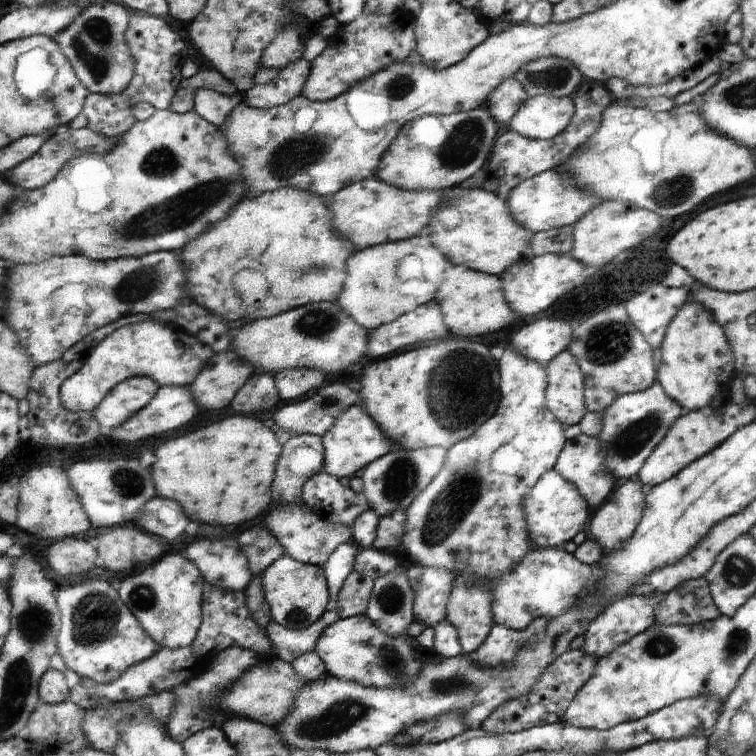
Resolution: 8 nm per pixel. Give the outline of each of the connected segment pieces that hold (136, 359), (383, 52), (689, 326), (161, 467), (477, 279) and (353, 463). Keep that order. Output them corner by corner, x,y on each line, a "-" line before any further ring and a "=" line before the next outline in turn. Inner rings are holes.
140,320
114,330
84,360
83,367
60,386
60,400
68,410
91,411
122,381
132,377
154,379
160,386
190,386
215,353
196,336
172,324
=
406,8
388,16
363,12
352,22
341,26
336,36
328,39
328,46
312,61
312,72
301,95
311,101
329,101
340,97
364,78
378,73
378,70
404,62
417,48
416,26
416,15
=
690,297
680,312
670,322
665,338
661,342
662,358
657,370
657,381
665,389
665,393
677,402
688,414
693,410
702,410
710,406
710,402
718,394
718,382
730,380
734,370
734,353
726,338
724,328
702,304
694,302
-
728,366
728,374
720,370
=
228,416
159,446
154,452
157,460
151,466
151,474
158,478
158,494
182,502
182,506
186,506
186,514
190,514
190,520
229,528
232,524
250,522
266,512
273,498
273,488
270,486
273,485
272,480
276,480
280,452
282,446
276,434
260,420
250,416
=
455,264
454,268
446,272
446,280
438,288
438,292
444,292
444,298
440,300
442,318
446,318
450,334
458,338
472,338
472,336
482,336
490,330
500,330
502,322
504,320
506,324
512,322
516,314
506,300
505,291
502,290
502,280
498,275
472,270
463,265
=
356,405
350,406
346,414
342,414
342,422
334,426
334,434
323,434
322,444
325,447
323,471
334,478
357,476
381,456
397,450
390,439
382,434
374,419
370,418
365,407

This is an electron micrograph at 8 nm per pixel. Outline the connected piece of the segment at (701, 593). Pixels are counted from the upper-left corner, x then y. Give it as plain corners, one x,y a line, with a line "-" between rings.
702,577
666,593
658,606
656,620
658,624
694,625
716,620
721,615
709,583

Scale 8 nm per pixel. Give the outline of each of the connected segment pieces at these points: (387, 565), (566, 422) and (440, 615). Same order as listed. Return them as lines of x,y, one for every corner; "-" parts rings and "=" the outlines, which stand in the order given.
374,547
359,548
359,552
355,556
353,570
374,581
395,570
396,566
399,566
398,560
390,552
386,554
=
566,349
553,357
553,360
545,365
545,369
548,410
564,428
578,425
584,420
586,404
584,404
584,374
576,358
569,349
=
423,567
422,578
414,588
414,614
418,622
433,627
447,617
448,597
454,576
446,568

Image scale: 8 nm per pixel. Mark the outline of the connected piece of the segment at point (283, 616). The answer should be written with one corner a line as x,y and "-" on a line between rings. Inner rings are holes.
288,555
273,562
264,570
261,580
273,620
284,628
294,630
308,629
313,622
320,620
330,598
326,579
324,567
300,562

